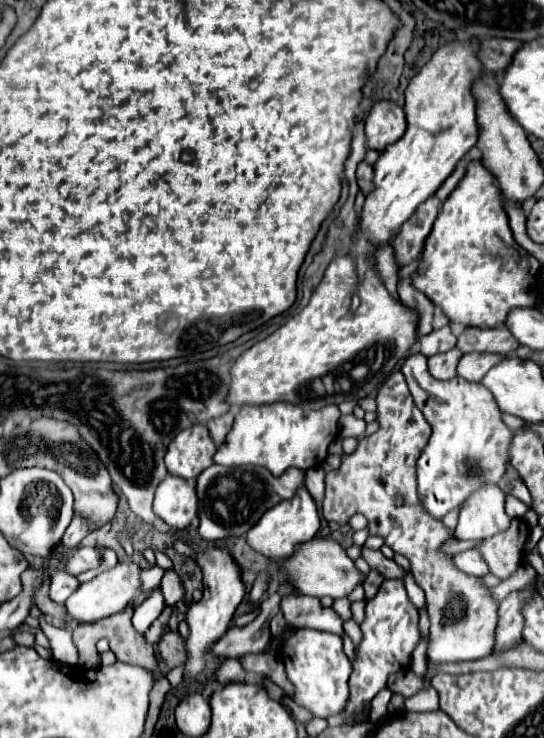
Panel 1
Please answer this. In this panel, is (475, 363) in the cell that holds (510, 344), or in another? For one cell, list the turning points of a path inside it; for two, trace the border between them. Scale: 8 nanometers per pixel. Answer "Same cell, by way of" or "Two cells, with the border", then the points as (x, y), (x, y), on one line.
Two cells, with the border (463, 354), (472, 352), (498, 353), (503, 354), (505, 357)

